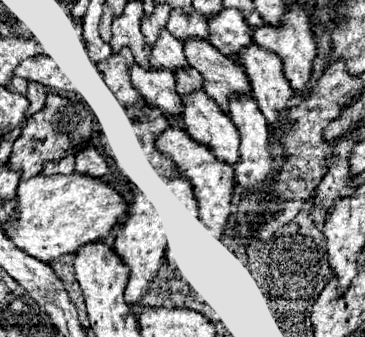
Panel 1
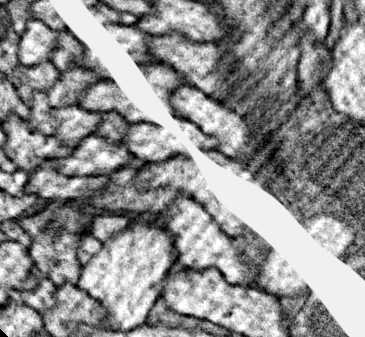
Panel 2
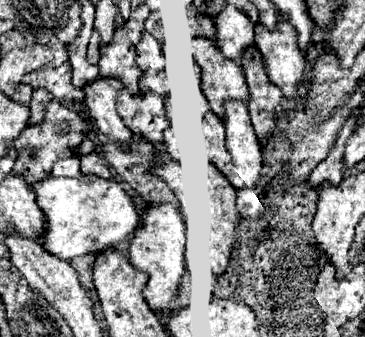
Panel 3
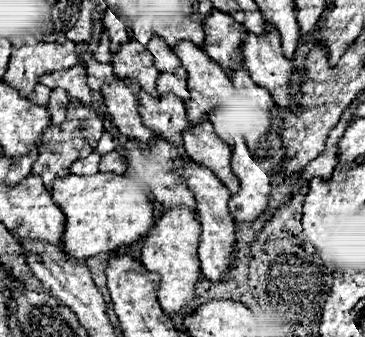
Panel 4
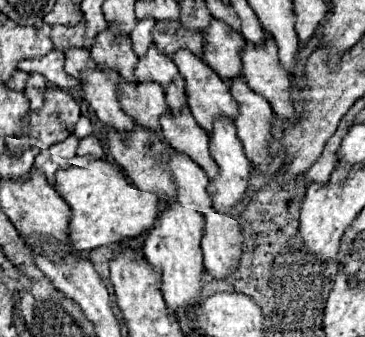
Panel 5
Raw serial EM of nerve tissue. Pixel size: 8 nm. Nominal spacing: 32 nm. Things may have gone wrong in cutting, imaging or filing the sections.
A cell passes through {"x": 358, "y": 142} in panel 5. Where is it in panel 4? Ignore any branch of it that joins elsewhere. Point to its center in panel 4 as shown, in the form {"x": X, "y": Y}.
{"x": 364, "y": 135}

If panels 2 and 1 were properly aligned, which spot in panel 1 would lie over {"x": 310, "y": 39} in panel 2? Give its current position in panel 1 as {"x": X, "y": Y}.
{"x": 352, "y": 160}

